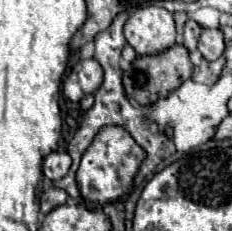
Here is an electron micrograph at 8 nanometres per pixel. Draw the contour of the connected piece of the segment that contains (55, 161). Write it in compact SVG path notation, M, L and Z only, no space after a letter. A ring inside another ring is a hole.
M51 152L45 160L43 160L43 174L49 180L61 180L71 168L71 156L67 152Z

